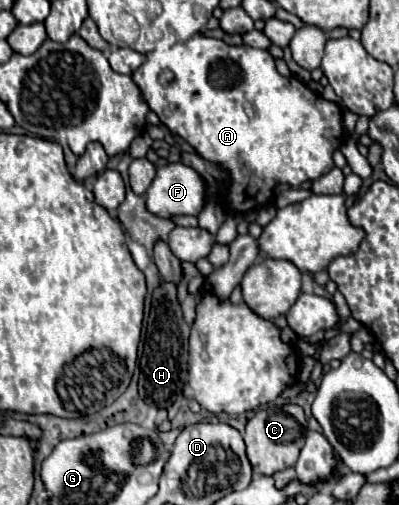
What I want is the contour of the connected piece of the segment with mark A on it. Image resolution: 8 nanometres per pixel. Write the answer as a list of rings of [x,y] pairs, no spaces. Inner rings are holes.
[[[195,34],[191,40],[169,50],[151,50],[133,78],[137,80],[137,86],[141,88],[149,108],[161,118],[163,126],[187,140],[201,158],[229,172],[233,180],[225,194],[229,212],[245,214],[259,210],[271,202],[277,184],[299,188],[305,182],[313,182],[321,174],[327,174],[331,168],[335,168],[333,152],[345,138],[343,108],[337,102],[317,96],[295,76],[281,76],[275,70],[273,56],[267,50],[227,46],[223,40]],[[167,68],[175,74],[175,78],[171,84],[161,86],[157,84],[157,76]]]

